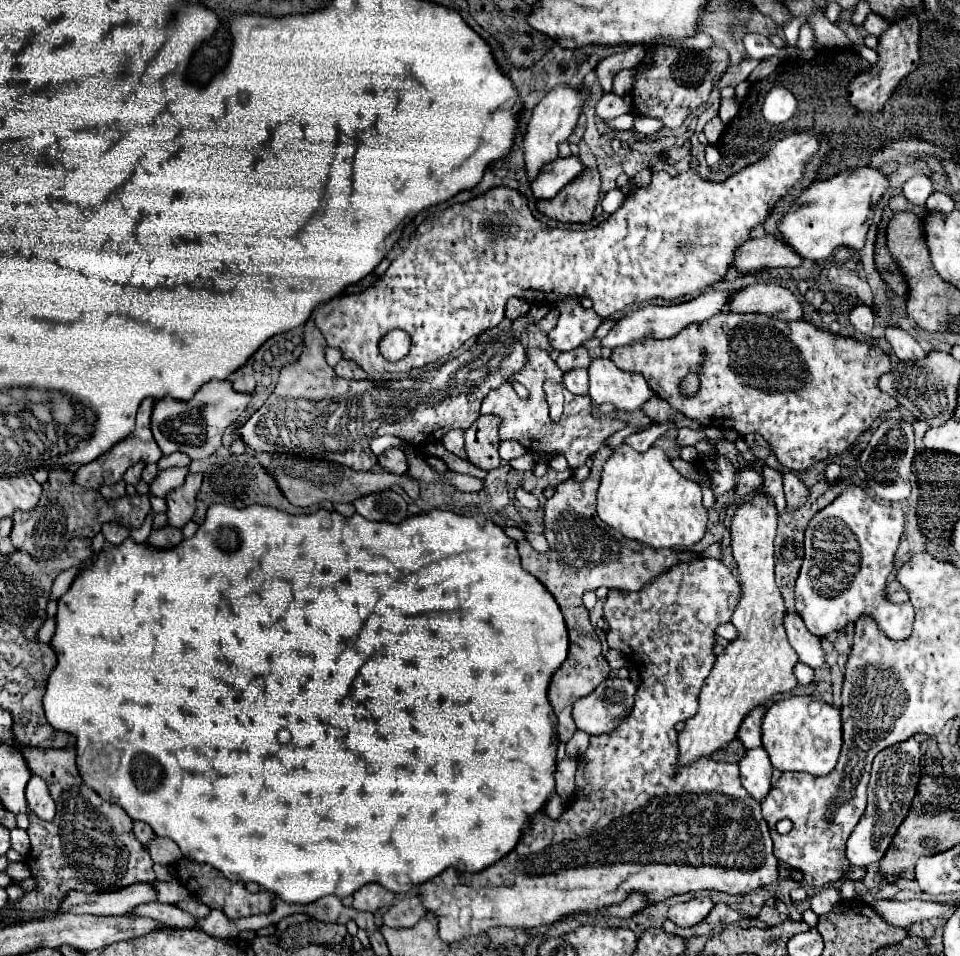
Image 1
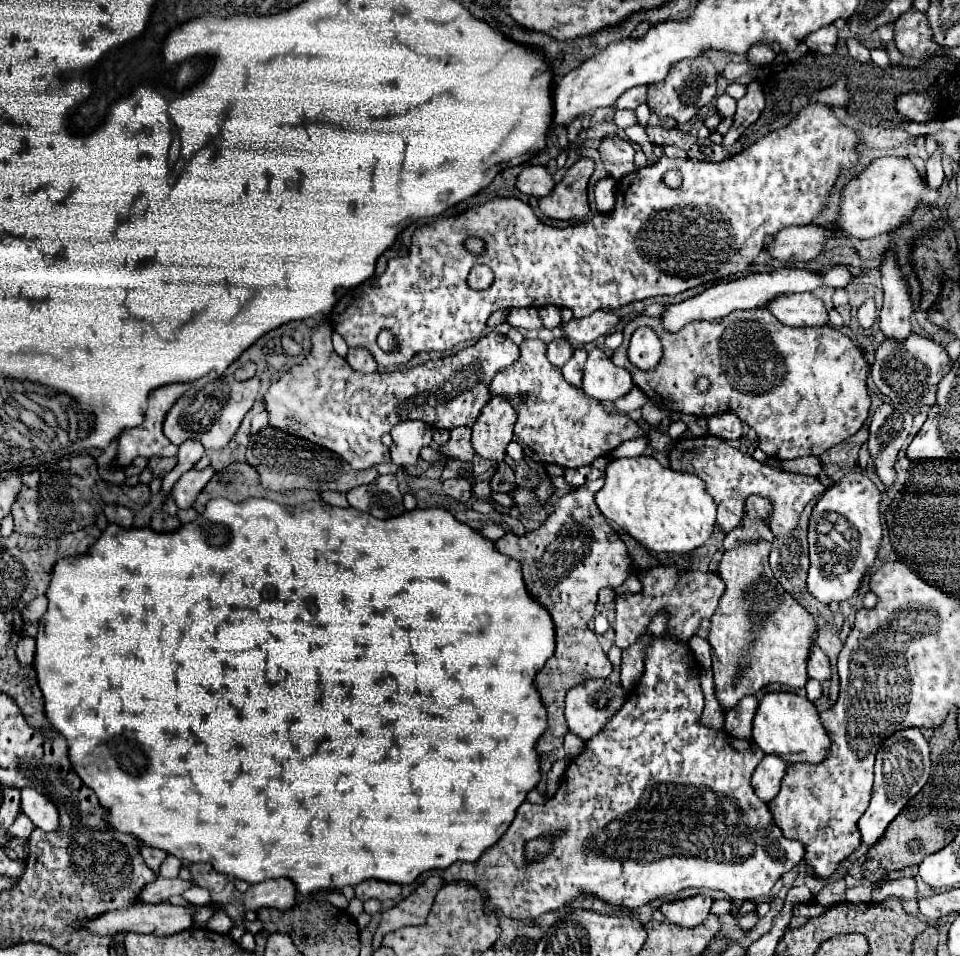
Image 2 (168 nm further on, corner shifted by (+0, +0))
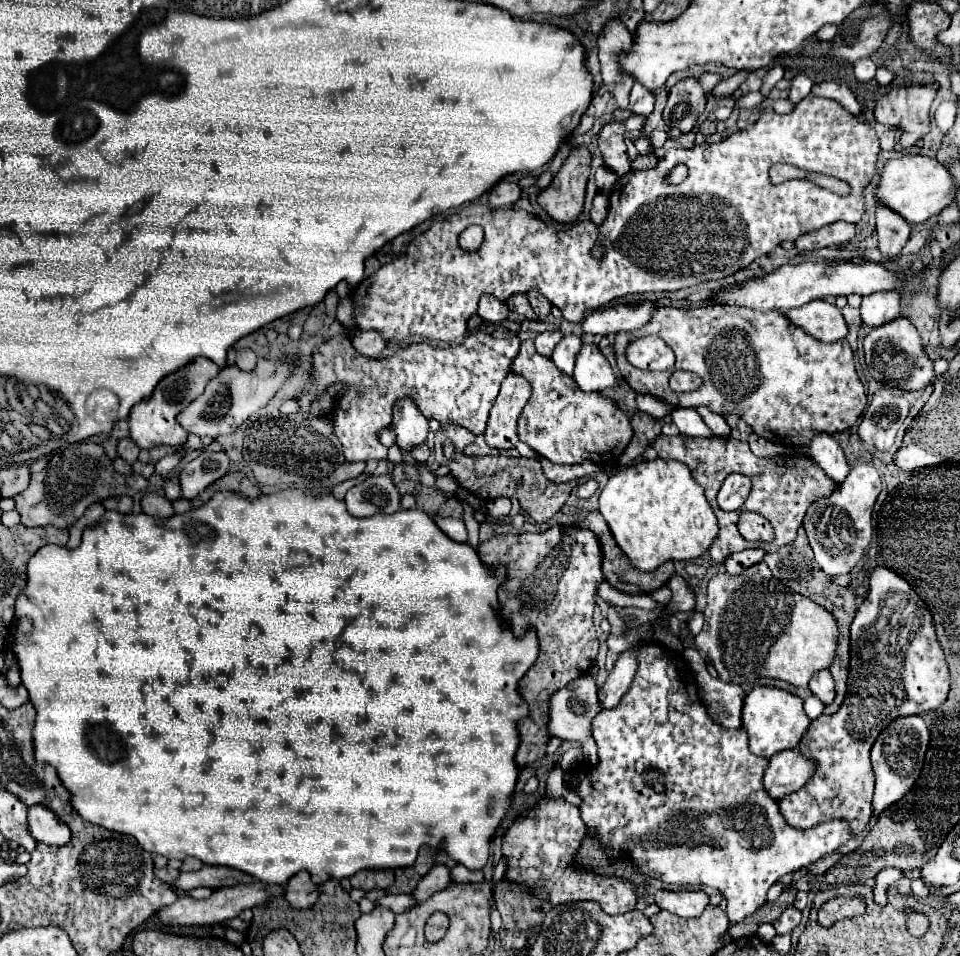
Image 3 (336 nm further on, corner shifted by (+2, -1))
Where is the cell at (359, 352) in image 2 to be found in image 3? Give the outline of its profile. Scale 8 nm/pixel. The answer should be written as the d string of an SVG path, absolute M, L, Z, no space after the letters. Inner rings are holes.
M353 332L351 344L359 354L363 354L367 358L379 358L385 348L385 344L383 344L383 340L379 340L377 332Z

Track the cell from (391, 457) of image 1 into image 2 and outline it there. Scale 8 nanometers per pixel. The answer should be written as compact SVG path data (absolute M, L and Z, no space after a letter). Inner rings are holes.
M401 421L391 429L393 445L391 445L391 459L395 465L415 465L419 459L421 447L430 446L433 429L421 421Z

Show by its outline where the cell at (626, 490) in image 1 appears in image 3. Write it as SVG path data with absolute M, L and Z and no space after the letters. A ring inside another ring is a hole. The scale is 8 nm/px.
M639 460L615 472L599 494L599 512L639 570L655 570L665 560L699 558L717 536L717 520L703 488L677 460Z

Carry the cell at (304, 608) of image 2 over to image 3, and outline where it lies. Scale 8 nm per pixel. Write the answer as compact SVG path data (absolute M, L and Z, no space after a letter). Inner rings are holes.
M279 490L279 492L275 492L275 494L263 494L263 496L259 496L259 498L255 498L255 500L247 500L247 498L245 498L245 496L239 496L239 494L233 494L233 492L219 492L219 494L215 494L215 496L213 496L213 498L211 498L211 500L209 500L209 502L207 502L207 504L203 504L203 506L201 506L201 508L195 508L195 510L189 510L189 512L187 512L187 514L175 514L175 516L171 516L171 518L167 518L167 520L155 520L155 518L151 518L151 516L147 516L147 514L119 514L119 512L105 512L105 514L103 514L103 522L99 522L99 524L95 524L95 526L89 526L89 528L85 528L85 532L83 532L83 540L81 540L81 544L79 544L79 546L77 546L77 548L75 548L75 550L67 550L67 548L59 548L59 546L43 546L43 548L41 548L41 550L39 550L39 552L37 552L37 554L35 554L35 556L33 556L33 558L31 558L31 560L29 560L29 568L27 568L27 574L29 574L29 580L27 580L27 588L25 588L25 592L23 592L23 596L19 596L19 600L17 600L17 606L15 606L15 640L17 640L17 642L25 642L25 646L11 646L11 648L13 648L13 652L15 652L15 654L17 654L17 660L19 660L19 666L21 666L21 682L23 682L23 686L25 686L25 688L27 688L27 690L29 690L29 696L31 696L31 702L33 702L33 706L35 706L35 710L37 710L37 722L35 722L35 758L37 758L37 760L39 760L39 762L47 762L47 764L51 764L51 766L53 766L53 768L55 768L55 770L57 770L57 772L59 772L59 778L61 778L61 780L63 780L63 786L65 786L65 788L67 788L67 790L69 790L69 792L71 792L71 804L75 804L75 810L77 810L77 812L79 812L79 816L81 816L81 818L83 818L83 820L87 820L87 822L93 822L93 824L99 824L99 826L103 826L103 828L107 828L107 830L113 830L113 832L119 832L119 834L129 834L129 836L133 836L133 838L135 838L135 840L137 840L137 842L141 842L141 846L143 846L143 848L145 848L145 850L147 850L147 852L151 852L151 854L161 854L161 856L165 856L165 858L175 858L175 860L185 860L185 858L187 858L187 856L193 856L193 858L199 858L199 860L201 860L201 862L203 862L203 864L211 864L211 866L229 866L229 868L235 868L235 870L241 870L241 872L247 872L247 874L251 874L251 876L253 876L253 878L255 878L255 880L259 880L259 882L263 882L263 884L281 884L281 886L283 886L283 884L285 884L285 882L287 882L287 880L289 880L289 878L291 878L291 876L295 876L295 874L297 874L297 872L299 872L299 870L307 870L307 872L309 872L309 874L311 874L311 880L313 880L313 882L315 882L315 884L323 884L323 882L327 882L327 880L329 880L329 878L335 878L335 880L343 880L343 878L351 878L351 876L353 876L353 874L357 874L357 872L361 872L361 870L395 870L395 868L407 868L407 866L411 866L411 864L413 864L413 862L415 862L415 860L417 860L417 854L419 854L419 850L421 850L421 846L429 846L429 848L433 848L433 850L445 850L445 854L447 854L447 856L449 856L449 858L453 858L453 860L455 860L455 862L459 862L459 864L463 864L463 866L467 866L467 868L469 868L469 870L481 870L481 868L483 868L483 866L485 866L485 862L487 862L487 856L489 856L489 844L491 844L491 838L493 838L493 834L495 834L495 832L497 832L497 830L499 830L499 826L501 826L501 820L503 820L503 818L505 818L505 814L507 814L507 810L509 810L509 808L511 808L511 802L513 802L513 792L515 792L515 784L517 784L517 778L519 778L519 766L517 766L517 764L515 764L515 752L517 752L517 748L519 748L519 726L517 726L517 724L519 724L519 722L521 722L521 720L523 720L523 718L527 718L527 716L529 716L529 708L527 708L527 702L525 702L525 700L523 700L523 698L521 698L521 694L519 694L519 692L517 692L517 686L519 686L519 680L521 680L521 678L523 678L523 676L525 676L525 672L527 672L527 670L529 670L529 668L531 668L531 666L533 666L533 664L535 664L535 660L537 660L537 656L539 656L539 640L537 640L537 630L535 630L535 628L533 628L533 626L529 626L529 628L527 628L527 630L525 630L525 634L523 634L523 636L521 636L521 638L517 638L517 636L515 636L515 634L513 634L513 628L511 628L511 626L509 626L509 624L507 624L507 622L505 622L505 620L503 620L503 618L501 618L501 616L499 616L499 610L497 610L497 606L495 606L495 600L497 600L497 590L499 590L499 588L501 588L501 586L503 586L503 584L505 584L505 582L507 582L507 568L505 568L505 566L503 566L503 568L501 568L501 566L497 566L497 568L495 568L495 570L489 570L489 568L487 568L487 566L485 566L485 564L483 564L483 562L481 562L481 560L479 560L479 556L477 556L477 552L475 552L475 548L471 548L471 544L467 544L467 542L465 542L465 544L461 544L461 542L455 542L455 540L451 540L451 538L449 538L449 536L447 536L447 534L443 534L443 530L441 530L441 528L439 528L439 526L437 526L437 524L435 524L435 520L433 520L433 518L431 518L431 516L429 516L429 514L427 514L427 512L425 512L425 510L419 510L419 508L411 508L411 510L399 510L399 512L395 512L395 514L391 514L391 516L371 516L371 518L355 518L355 516L351 516L351 514L349 514L349 512L347 512L347 508L345 508L345 502L341 502L341 500L337 500L337 498L333 498L333 496L331 496L331 494L321 494L321 496L313 496L313 494L305 494L305 492L301 492L301 490Z

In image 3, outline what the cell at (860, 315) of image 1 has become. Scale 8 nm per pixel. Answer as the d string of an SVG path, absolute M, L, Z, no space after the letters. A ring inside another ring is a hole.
M875 292L869 296L863 296L861 302L861 320L867 326L877 328L879 324L887 324L895 320L901 310L899 310L899 292Z

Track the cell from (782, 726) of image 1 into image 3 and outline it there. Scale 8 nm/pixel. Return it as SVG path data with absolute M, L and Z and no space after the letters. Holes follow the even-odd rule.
M773 686L753 688L743 704L743 728L749 734L749 748L755 756L771 758L777 752L793 750L809 730L811 718L803 710L803 700L791 692Z

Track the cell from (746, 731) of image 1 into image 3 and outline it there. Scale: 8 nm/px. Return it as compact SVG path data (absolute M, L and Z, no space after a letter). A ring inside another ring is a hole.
M687 648L683 656L693 674L697 674L701 700L709 716L725 728L741 728L741 710L745 702L745 692L735 684L723 684L723 680L711 678L711 674L707 672L705 656L699 650Z

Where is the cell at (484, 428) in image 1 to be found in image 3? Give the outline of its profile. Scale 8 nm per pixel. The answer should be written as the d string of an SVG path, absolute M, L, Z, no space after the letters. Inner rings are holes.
M515 374L505 376L499 396L491 408L487 428L483 432L487 446L497 450L509 450L517 444L519 438L515 424L529 396L531 396L531 386L527 386L527 380Z

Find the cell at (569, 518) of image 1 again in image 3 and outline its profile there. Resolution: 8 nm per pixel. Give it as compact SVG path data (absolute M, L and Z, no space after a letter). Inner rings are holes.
M555 524L539 534L493 536L479 544L477 554L489 566L503 564L507 568L509 580L499 588L499 604L501 616L511 624L515 636L521 636L527 626L535 626L539 636L539 658L519 682L519 694L531 710L531 722L519 722L521 746L515 762L523 768L539 762L547 754L551 740L547 728L551 694L587 674L597 660L599 640L593 624L593 608L597 586L605 580L601 572L603 550L599 538L587 528Z

